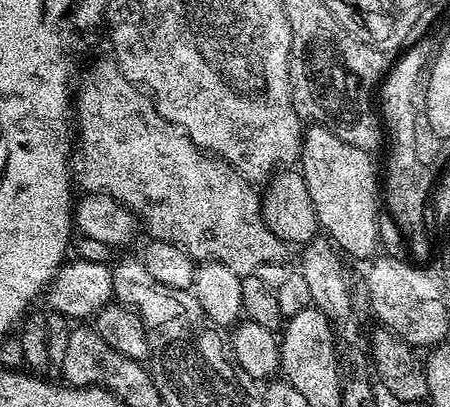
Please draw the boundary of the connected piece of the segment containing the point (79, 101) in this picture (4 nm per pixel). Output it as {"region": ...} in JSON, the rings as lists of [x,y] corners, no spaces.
{"region":[[[116,61],[97,62],[89,70],[89,75],[80,82],[75,90],[75,149],[71,155],[71,170],[75,175],[75,182],[82,187],[85,192],[100,192],[111,196],[119,204],[126,206],[127,209],[137,217],[138,223],[149,233],[148,237],[154,242],[166,242],[167,244],[175,244],[179,248],[183,248],[198,263],[218,262],[231,268],[231,272],[242,276],[253,276],[256,269],[260,265],[268,262],[280,263],[287,250],[286,243],[279,240],[279,236],[275,236],[275,232],[271,232],[271,228],[266,224],[265,217],[261,214],[262,195],[259,193],[258,187],[251,184],[244,178],[238,170],[231,168],[220,158],[213,157],[200,150],[197,145],[186,136],[179,127],[171,124],[157,110],[157,106],[153,103],[146,91],[140,86],[136,86],[134,82],[128,82],[121,70],[117,67]]]}

